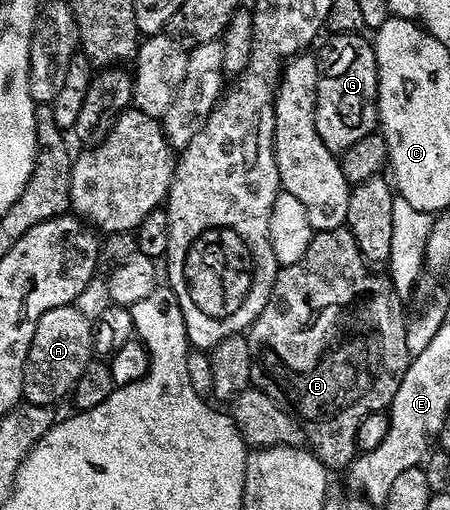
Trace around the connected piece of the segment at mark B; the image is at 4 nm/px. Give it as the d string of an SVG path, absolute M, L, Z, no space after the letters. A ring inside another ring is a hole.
M340 229L337 231L321 231L318 232L312 238L311 244L309 245L309 249L307 250L307 255L305 257L301 257L301 261L299 263L294 263L291 267L282 268L279 272L279 279L275 282L275 286L278 287L279 291L273 289L273 293L271 294L271 299L265 305L265 309L261 313L261 317L259 320L251 326L249 332L249 338L251 340L251 352L253 353L253 373L251 374L251 378L253 380L254 386L259 388L261 393L265 393L271 398L277 406L285 411L285 413L292 416L296 422L303 427L304 433L307 435L307 443L309 444L310 450L318 456L318 459L323 462L324 466L327 467L327 470L331 473L336 473L336 471L346 472L348 468L350 468L351 464L355 462L356 459L359 458L361 454L360 446L359 446L359 430L362 429L363 422L371 415L381 414L386 412L392 405L393 401L397 397L397 391L401 389L401 381L405 381L405 373L411 368L411 360L413 358L411 354L411 350L409 349L409 345L407 344L407 333L409 330L409 319L406 319L403 316L403 303L401 297L398 295L395 290L397 290L396 284L392 282L390 278L386 274L383 275L374 275L373 272L367 268L367 261L369 261L368 256L364 254L362 247L360 247L358 241L354 237L354 233L348 229ZM363 299L375 299L375 303L391 303L391 343L387 343L387 323L379 323L379 315L371 315L371 319L363 319L363 315L359 315L359 311L347 311L347 303L363 303Z

